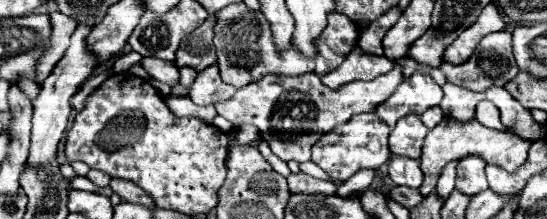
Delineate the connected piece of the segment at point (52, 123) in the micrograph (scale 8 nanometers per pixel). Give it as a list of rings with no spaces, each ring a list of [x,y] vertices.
[[[78,26],[76,28],[76,32],[72,34],[72,42],[68,46],[68,52],[64,54],[60,64],[56,64],[52,74],[46,78],[40,94],[32,102],[34,104],[34,116],[32,116],[32,146],[30,146],[28,162],[34,164],[36,168],[48,166],[50,160],[54,160],[58,142],[62,140],[62,134],[68,126],[68,118],[72,112],[70,98],[78,92],[78,88],[92,76],[94,68],[98,66],[94,56],[88,54],[88,50],[86,50],[86,36],[90,30],[92,30],[90,26]]]

